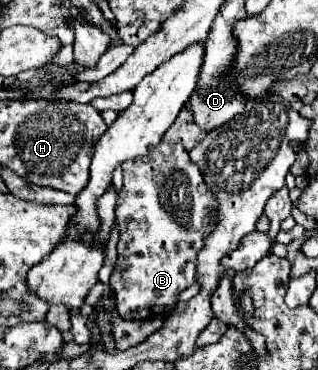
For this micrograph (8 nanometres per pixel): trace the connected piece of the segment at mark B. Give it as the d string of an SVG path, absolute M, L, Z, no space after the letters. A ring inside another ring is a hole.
M160 143L150 147L150 155L122 165L124 187L118 197L116 217L120 227L118 261L110 275L110 287L116 311L126 321L144 321L158 313L170 313L178 305L178 295L196 281L196 255L202 249L206 233L214 229L214 193L206 191L200 169L188 157L188 151L176 143Z

